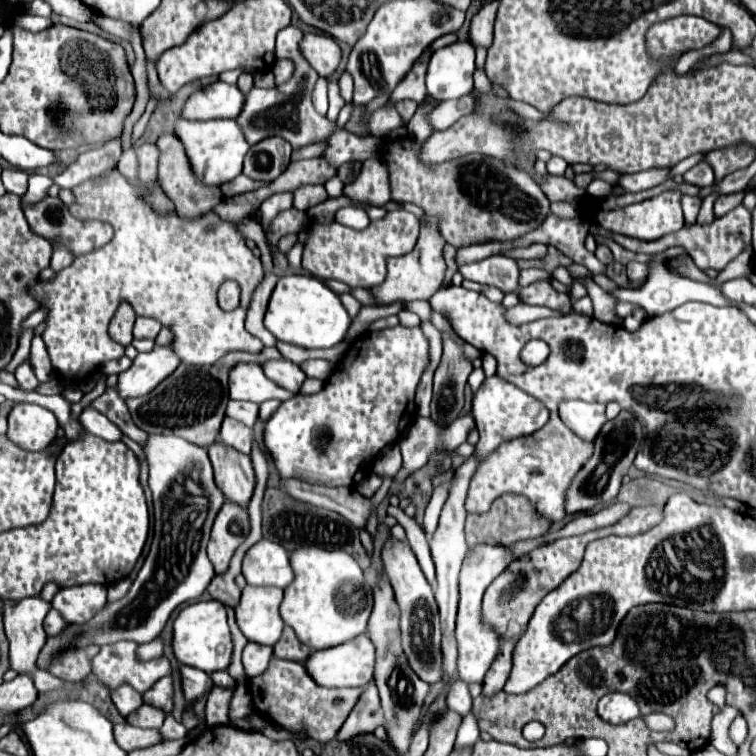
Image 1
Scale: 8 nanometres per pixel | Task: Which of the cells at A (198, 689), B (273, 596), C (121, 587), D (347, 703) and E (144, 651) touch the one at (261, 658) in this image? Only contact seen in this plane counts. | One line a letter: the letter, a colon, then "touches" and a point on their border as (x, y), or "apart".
A: apart
B: touches (260, 644)
C: apart
D: touches (264, 671)
E: apart

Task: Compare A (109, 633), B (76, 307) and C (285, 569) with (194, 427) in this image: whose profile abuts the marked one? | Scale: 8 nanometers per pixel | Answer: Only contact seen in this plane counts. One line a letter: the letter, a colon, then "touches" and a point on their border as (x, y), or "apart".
A: touches (181, 437)
B: touches (222, 357)
C: apart

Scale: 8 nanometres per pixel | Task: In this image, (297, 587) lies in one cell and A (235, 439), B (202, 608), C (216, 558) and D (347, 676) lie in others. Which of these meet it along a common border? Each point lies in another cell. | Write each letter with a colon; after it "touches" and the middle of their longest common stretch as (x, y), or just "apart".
A: apart
B: apart
C: apart
D: touches (340, 643)

